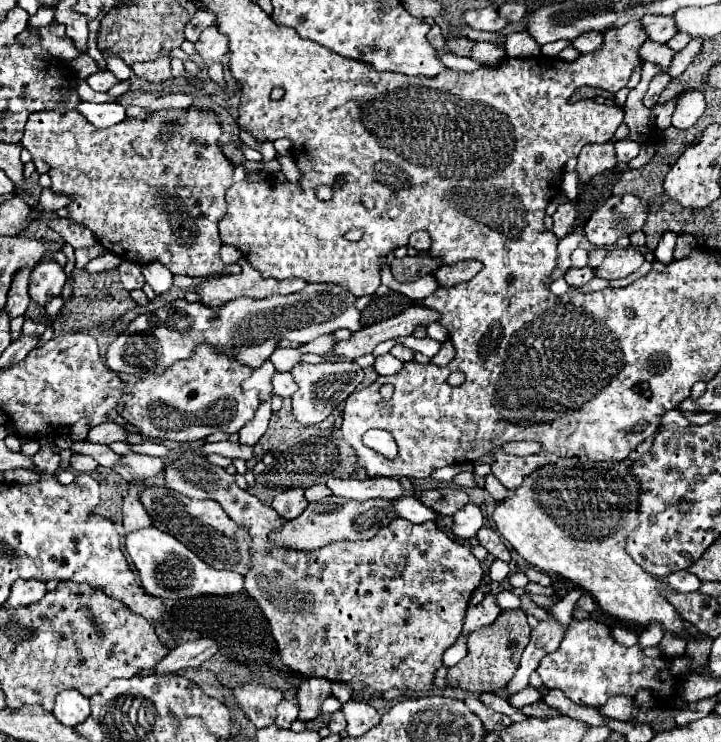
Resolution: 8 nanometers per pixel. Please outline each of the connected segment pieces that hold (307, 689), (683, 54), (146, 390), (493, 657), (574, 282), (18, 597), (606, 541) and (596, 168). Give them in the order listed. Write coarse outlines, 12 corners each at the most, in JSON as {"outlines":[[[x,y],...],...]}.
{"outlines":[[[307,678],[299,686],[299,720],[321,714],[331,680]],[[691,40],[675,52],[669,74],[675,78],[701,50],[701,40]],[[209,342],[163,374],[119,374],[143,438],[235,434],[253,368]],[[503,610],[467,640],[447,682],[497,690],[521,660],[531,628],[523,610]],[[591,266],[569,268],[565,280],[569,286],[585,286],[595,272]],[[17,580],[1,608],[39,602],[47,592],[41,580]],[[561,458],[497,502],[499,534],[629,626],[687,622],[627,554],[639,478]],[[613,142],[585,144],[577,172],[587,182],[617,164]]]}

